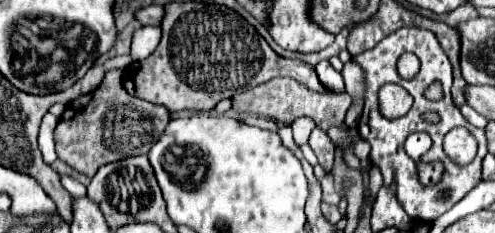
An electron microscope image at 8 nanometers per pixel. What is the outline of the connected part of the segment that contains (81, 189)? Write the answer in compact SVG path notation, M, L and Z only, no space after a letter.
M60 175L60 179L62 179L62 185L68 189L68 193L72 197L76 197L76 199L86 197L86 187L82 183L78 183L78 181L74 181L72 177L66 177L66 175Z

